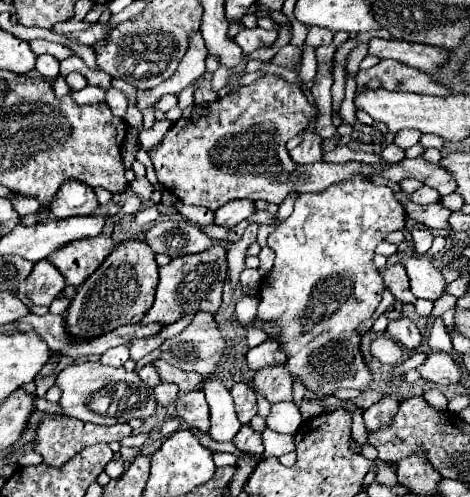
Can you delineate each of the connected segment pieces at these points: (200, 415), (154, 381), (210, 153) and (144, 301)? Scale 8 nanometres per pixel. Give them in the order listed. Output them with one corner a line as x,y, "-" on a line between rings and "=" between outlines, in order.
192,390
176,400
178,416
198,432
208,432
210,428
210,406
204,398
204,390
=
144,366
140,372
138,372
138,376
140,376
140,380
146,384
146,386
150,386
150,388
156,388
158,384
160,384
160,376
156,374
156,370
154,370
154,366
=
264,74
254,84
242,86
240,94
228,94
212,104
194,104
182,110
182,118
168,130
162,142
150,150
150,158
158,180
168,192
184,204
198,204
210,210
218,210
222,204
238,198
282,204
290,194
324,192
328,186
340,184
354,174
362,174
364,178
380,174
396,184
406,178
416,178
442,196
454,192
448,172
440,170
438,164
426,162
422,156
414,160
404,158
384,168
354,160
342,164
296,164
286,152
286,142
302,134
314,116
316,110
298,84
290,84
278,74
=
122,240
104,262
78,286
78,294
66,312
66,326
74,338
94,338
118,326
138,324
154,302
158,286
158,264
152,248
142,240

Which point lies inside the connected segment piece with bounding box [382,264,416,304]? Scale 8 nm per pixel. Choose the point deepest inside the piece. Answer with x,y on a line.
395,278

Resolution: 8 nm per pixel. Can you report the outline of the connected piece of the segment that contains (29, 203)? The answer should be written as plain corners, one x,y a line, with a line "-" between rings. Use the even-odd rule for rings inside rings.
13,194
10,197
10,202
21,217
34,214
42,208
36,198
24,197
18,194

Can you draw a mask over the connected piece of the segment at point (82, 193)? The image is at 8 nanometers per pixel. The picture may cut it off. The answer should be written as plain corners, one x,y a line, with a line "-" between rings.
66,180
54,200
52,200
52,214
56,218
70,218
70,216
90,216
98,208
96,194
90,186
84,186
80,180

